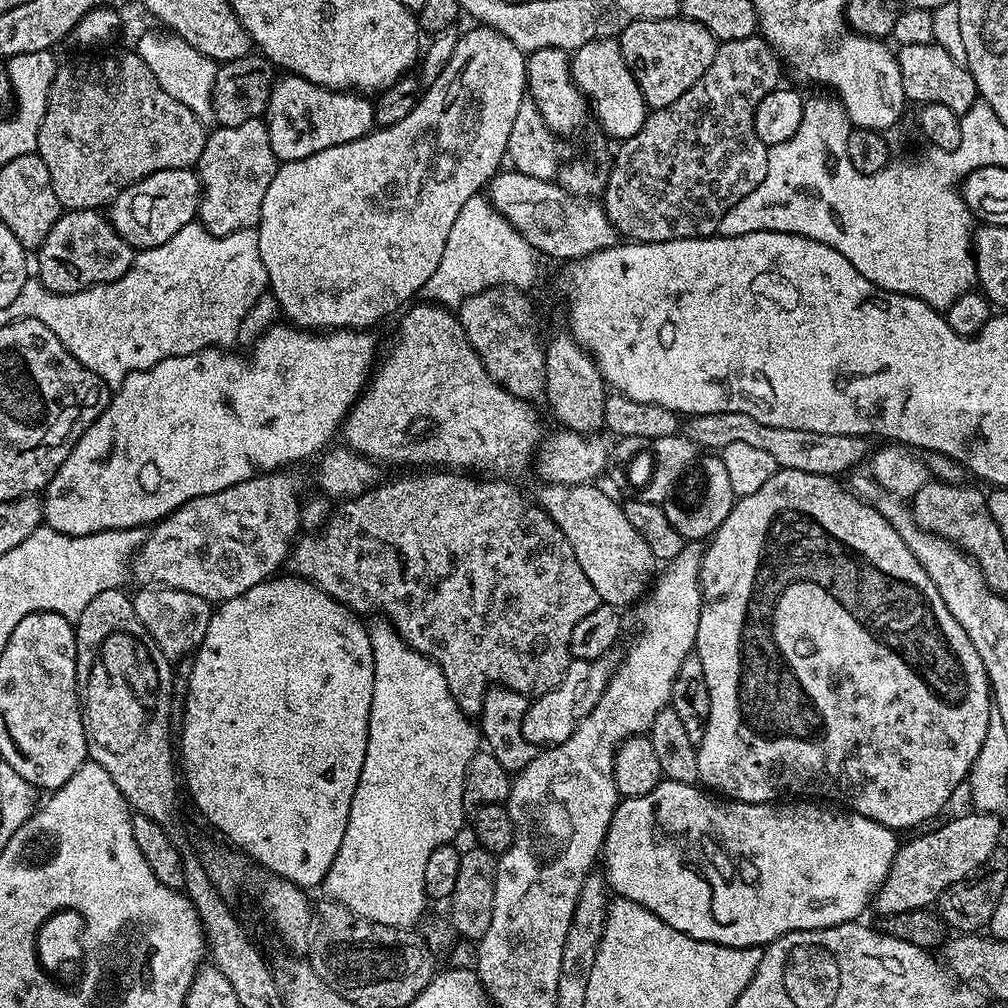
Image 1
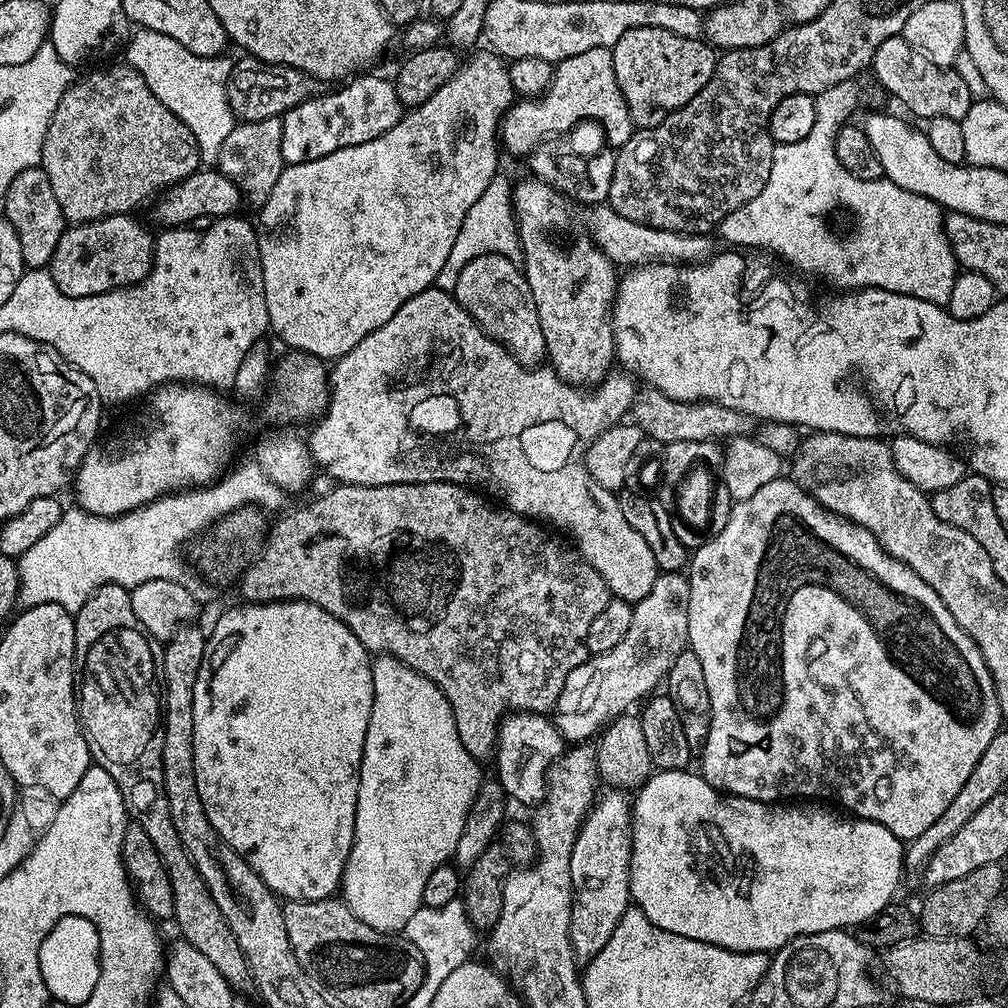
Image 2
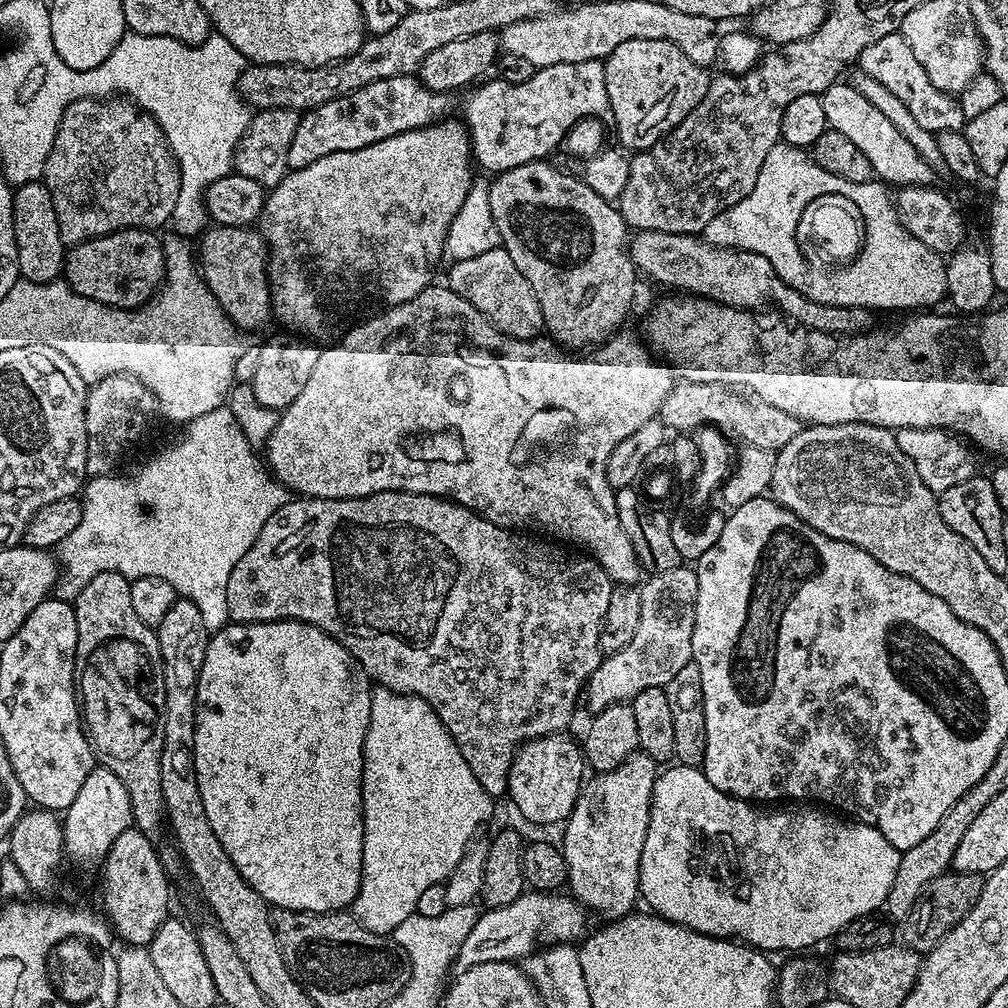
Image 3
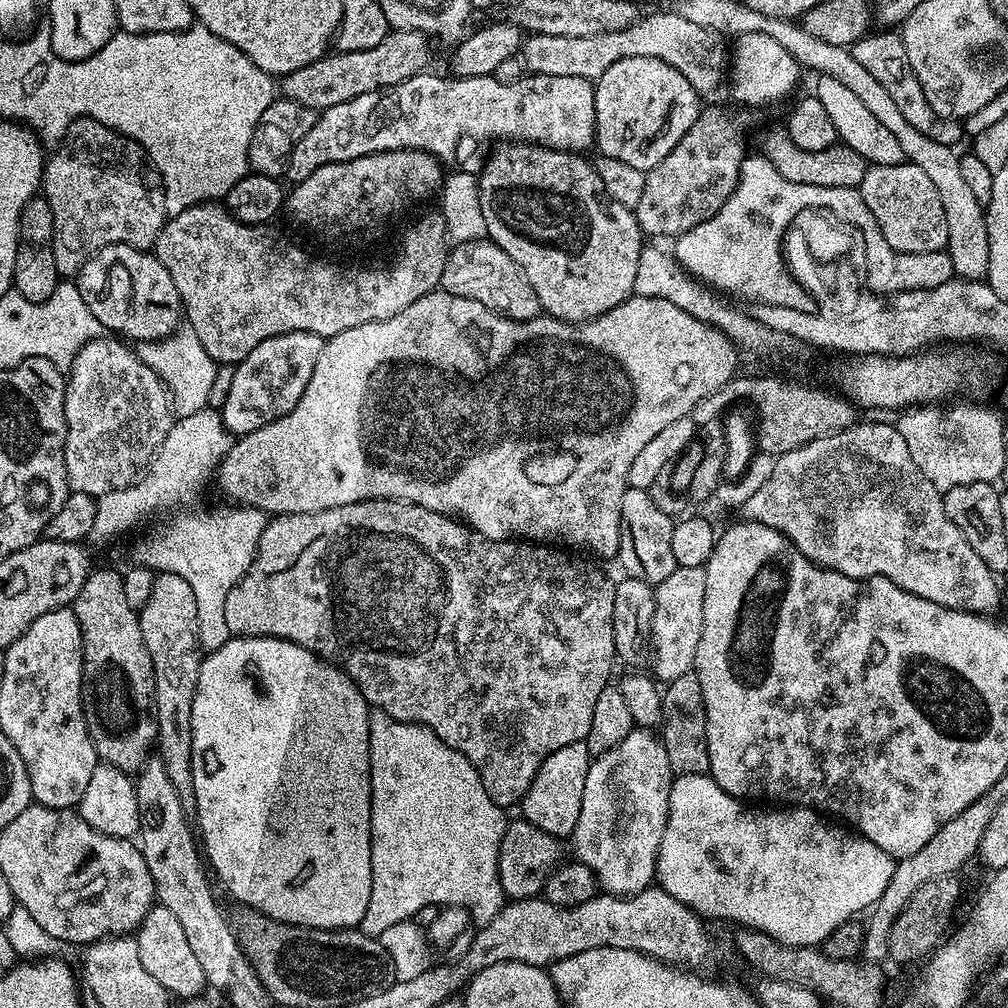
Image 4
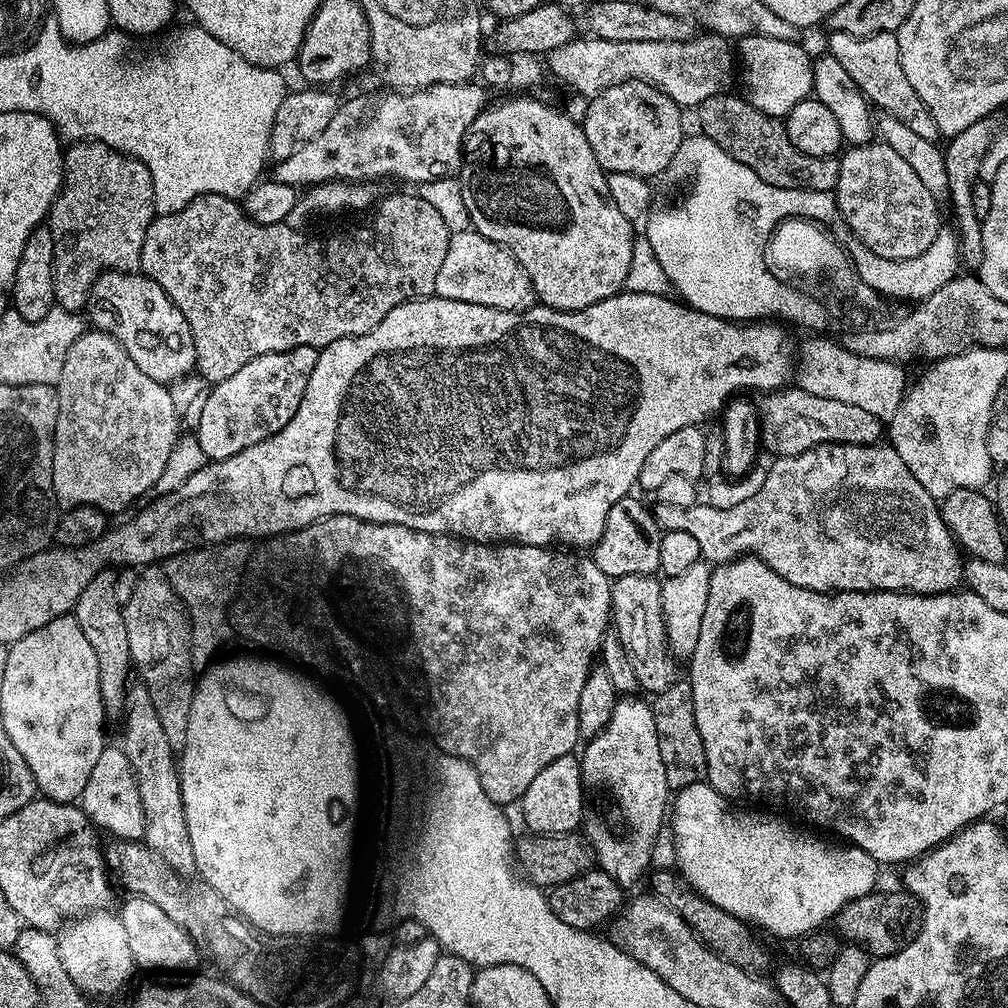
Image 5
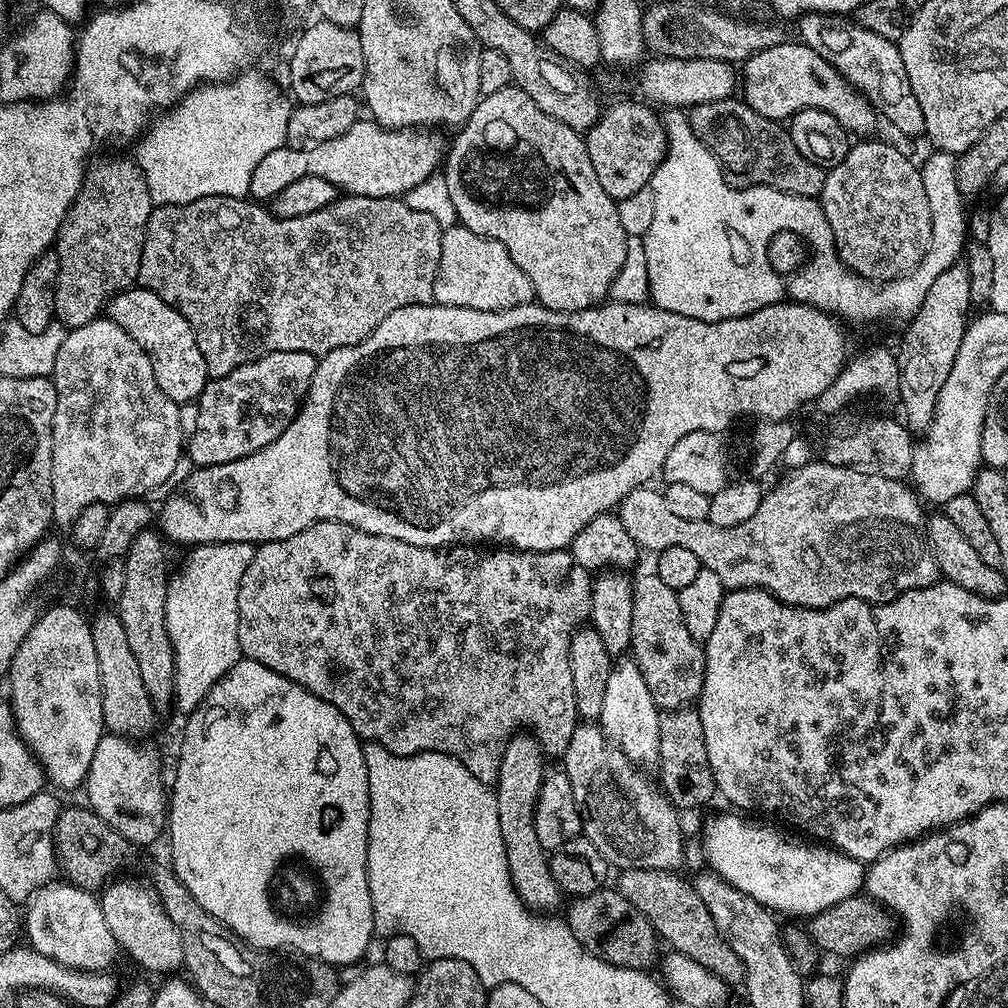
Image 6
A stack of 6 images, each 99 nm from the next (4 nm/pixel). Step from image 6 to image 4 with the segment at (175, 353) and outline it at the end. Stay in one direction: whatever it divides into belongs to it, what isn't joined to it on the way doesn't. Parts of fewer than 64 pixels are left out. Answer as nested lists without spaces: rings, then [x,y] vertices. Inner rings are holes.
[[[125,244],[106,246],[82,265],[74,283],[82,302],[90,306],[90,314],[98,318],[101,329],[112,331],[109,333],[147,342],[165,340],[181,327],[182,305],[174,278],[151,251]],[[290,331],[260,342],[235,365],[220,413],[223,424],[234,436],[253,433],[262,426],[288,416],[309,385],[325,339],[308,331]]]

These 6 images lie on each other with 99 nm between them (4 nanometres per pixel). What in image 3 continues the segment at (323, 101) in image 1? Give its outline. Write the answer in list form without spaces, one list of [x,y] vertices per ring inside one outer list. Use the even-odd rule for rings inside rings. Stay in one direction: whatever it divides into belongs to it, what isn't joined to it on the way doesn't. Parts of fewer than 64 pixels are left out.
[[[415,75],[382,78],[354,90],[342,98],[334,98],[317,108],[309,108],[301,115],[298,130],[294,130],[294,142],[290,142],[288,155],[289,169],[310,166],[326,154],[338,154],[346,150],[362,150],[382,138],[394,138],[406,130],[424,128],[439,121],[448,108],[449,97],[431,92],[425,84],[420,83]]]

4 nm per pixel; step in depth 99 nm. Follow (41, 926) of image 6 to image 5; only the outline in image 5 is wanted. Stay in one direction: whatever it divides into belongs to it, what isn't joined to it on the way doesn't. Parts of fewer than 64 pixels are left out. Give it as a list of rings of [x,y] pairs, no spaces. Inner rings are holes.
[[[112,910],[90,912],[73,919],[59,929],[56,945],[66,974],[70,974],[76,985],[93,998],[118,995],[128,983],[133,983],[132,975],[138,972],[136,960],[126,943],[126,929],[122,927],[119,915]]]

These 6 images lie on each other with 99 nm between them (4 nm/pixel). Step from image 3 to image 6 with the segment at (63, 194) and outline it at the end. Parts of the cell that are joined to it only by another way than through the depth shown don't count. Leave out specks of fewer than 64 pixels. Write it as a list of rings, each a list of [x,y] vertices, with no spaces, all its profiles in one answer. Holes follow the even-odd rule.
[[[135,159],[104,160],[89,167],[54,245],[60,263],[54,306],[56,320],[65,329],[97,319],[116,293],[139,281],[144,235],[153,207],[144,171]]]

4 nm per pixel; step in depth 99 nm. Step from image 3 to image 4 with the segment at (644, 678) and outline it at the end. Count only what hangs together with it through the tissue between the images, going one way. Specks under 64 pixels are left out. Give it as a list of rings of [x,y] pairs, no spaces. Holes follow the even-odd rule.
[[[676,568],[666,582],[655,585],[654,622],[650,641],[650,664],[656,667],[657,681],[682,678],[693,671],[698,654],[698,638],[702,638],[702,606],[706,602],[706,574],[703,568]]]

